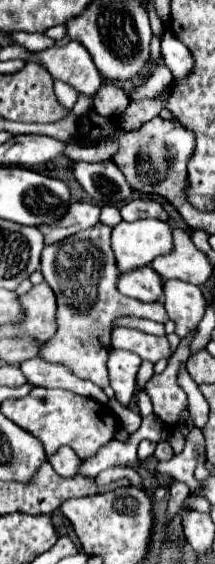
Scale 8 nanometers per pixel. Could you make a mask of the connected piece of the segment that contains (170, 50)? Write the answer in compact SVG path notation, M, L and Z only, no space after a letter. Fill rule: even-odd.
M168 29L162 37L162 61L172 71L174 79L182 79L192 73L194 57L184 43L176 39L176 35Z

